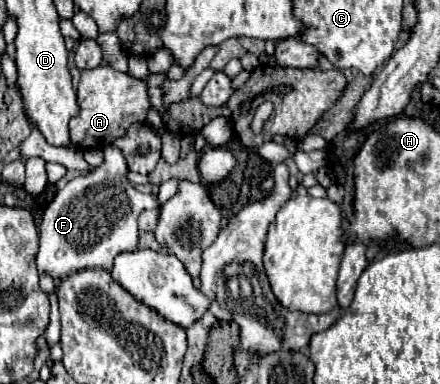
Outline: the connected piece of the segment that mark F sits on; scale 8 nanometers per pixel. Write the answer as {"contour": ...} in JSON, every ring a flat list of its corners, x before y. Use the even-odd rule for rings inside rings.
{"contour":[[105,148,105,162,91,174,69,180,45,208,39,226,39,274,63,280,85,268,111,270,113,260,121,252,137,250,137,218,146,208,157,208,157,195,137,192,125,178,127,164,119,150]]}

